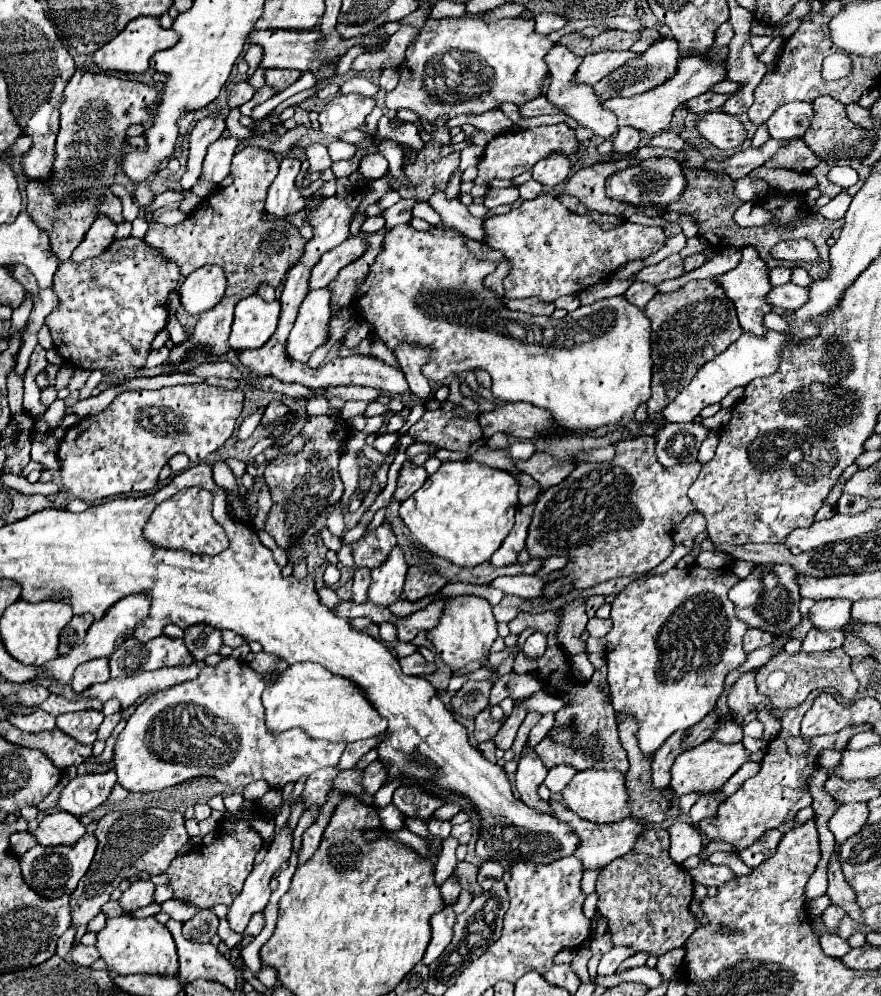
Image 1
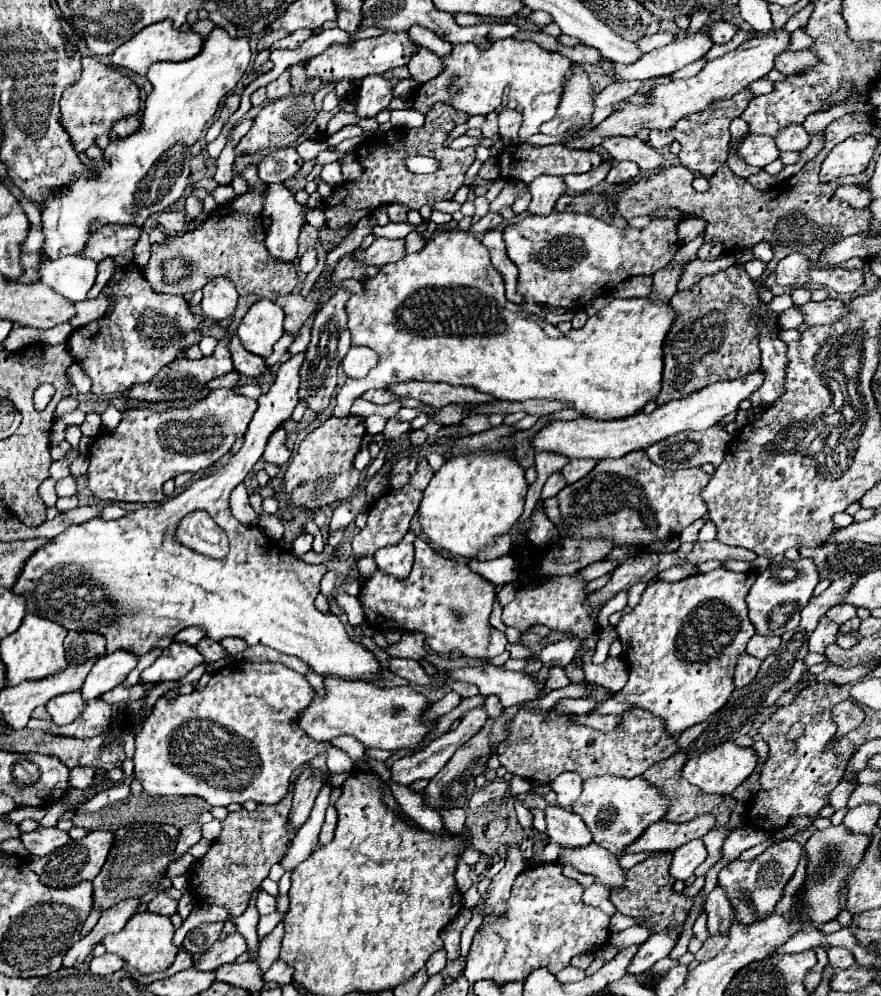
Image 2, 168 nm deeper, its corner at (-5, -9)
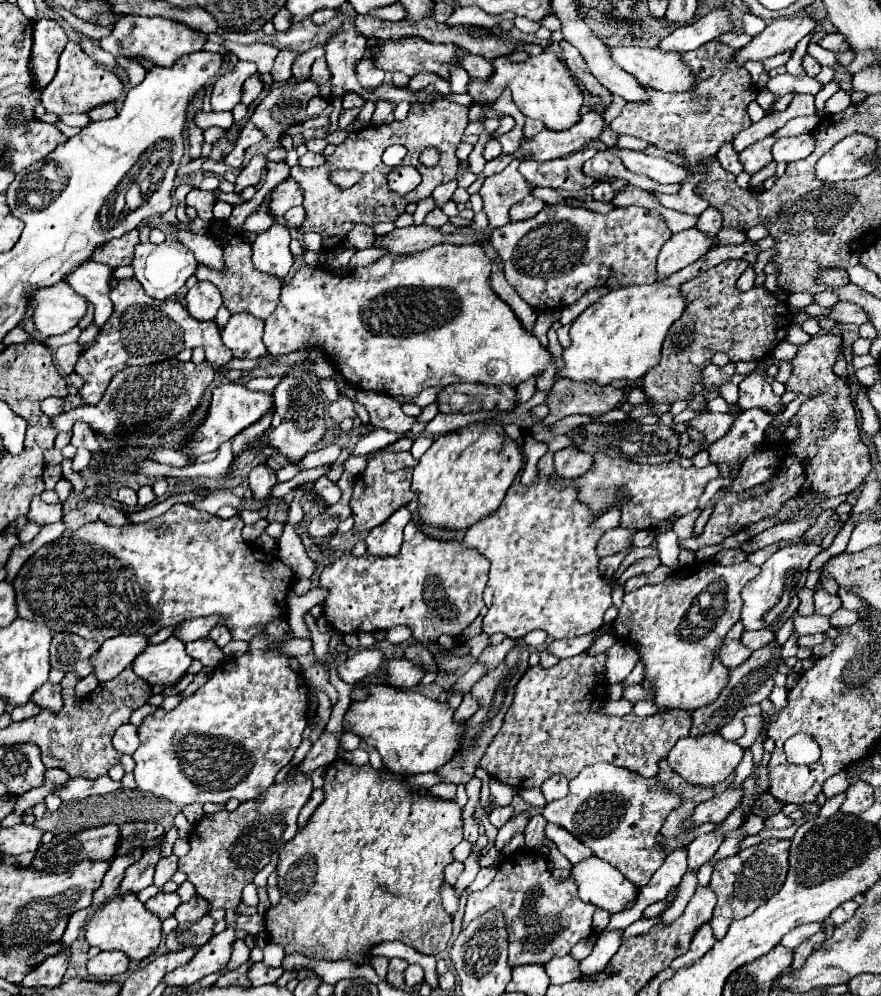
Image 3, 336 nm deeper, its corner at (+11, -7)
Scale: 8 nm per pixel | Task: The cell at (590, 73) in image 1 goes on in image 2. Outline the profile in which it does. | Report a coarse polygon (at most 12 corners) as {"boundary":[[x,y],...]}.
{"boundary":[[694,34],[616,64],[622,82],[666,76],[700,60],[714,42]]}

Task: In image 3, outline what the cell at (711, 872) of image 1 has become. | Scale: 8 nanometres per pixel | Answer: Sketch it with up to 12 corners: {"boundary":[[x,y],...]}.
{"boundary":[[710,922],[696,930],[690,950],[672,960],[672,968],[688,966],[714,946]]}

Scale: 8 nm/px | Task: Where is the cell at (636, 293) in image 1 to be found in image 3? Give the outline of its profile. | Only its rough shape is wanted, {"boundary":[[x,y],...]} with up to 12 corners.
{"boundary":[[696,228],[672,234],[658,254],[666,278],[696,262],[712,240]]}

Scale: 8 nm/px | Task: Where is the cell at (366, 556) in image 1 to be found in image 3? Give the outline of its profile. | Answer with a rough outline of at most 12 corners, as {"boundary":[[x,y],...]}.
{"boundary":[[376,452],[354,482],[364,538],[416,498],[410,452]]}

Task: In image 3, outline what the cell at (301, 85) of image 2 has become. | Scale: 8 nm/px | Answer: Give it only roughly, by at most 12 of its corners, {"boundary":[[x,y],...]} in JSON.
{"boundary":[[322,46],[302,52],[292,64],[292,80],[310,78],[310,66],[324,56]]}

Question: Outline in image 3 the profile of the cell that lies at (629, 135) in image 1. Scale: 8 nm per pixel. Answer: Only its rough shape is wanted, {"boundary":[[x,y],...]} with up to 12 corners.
{"boundary":[[598,180],[592,186],[594,200],[610,202],[614,198],[612,182]]}

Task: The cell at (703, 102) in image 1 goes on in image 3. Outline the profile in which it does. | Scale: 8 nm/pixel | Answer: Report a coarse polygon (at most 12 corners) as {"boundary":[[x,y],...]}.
{"boundary":[[734,50],[682,56],[692,90],[650,90],[612,120],[692,168],[752,124],[756,98]]}

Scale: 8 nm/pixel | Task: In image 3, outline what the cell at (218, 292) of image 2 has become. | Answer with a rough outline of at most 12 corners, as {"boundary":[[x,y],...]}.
{"boundary":[[198,282],[186,294],[188,312],[214,320],[222,304],[220,290]]}

